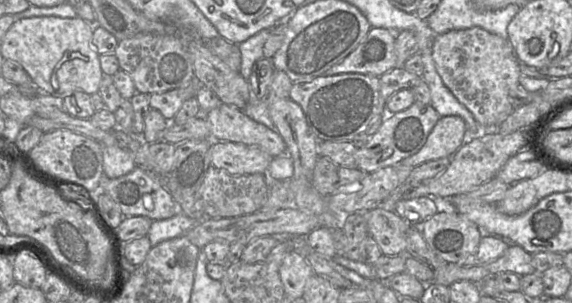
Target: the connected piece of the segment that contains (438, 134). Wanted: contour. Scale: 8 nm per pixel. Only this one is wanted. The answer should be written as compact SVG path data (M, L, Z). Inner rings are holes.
M440 117L423 147L417 153L399 163L414 168L431 160L451 158L465 143L466 130L465 121L461 117Z

